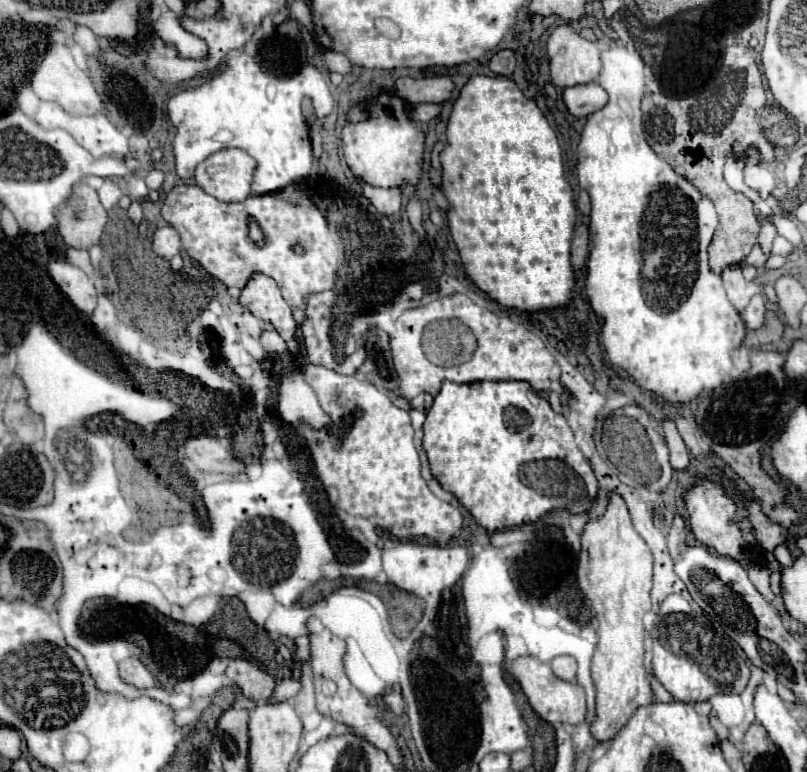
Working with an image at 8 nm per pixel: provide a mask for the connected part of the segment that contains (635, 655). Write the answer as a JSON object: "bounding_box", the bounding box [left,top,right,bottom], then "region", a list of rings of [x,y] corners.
{"bounding_box":[578,494,654,742],"region":[[[618,494],[610,496],[610,504],[606,514],[596,520],[588,522],[582,534],[582,552],[578,562],[578,586],[586,598],[592,602],[592,610],[598,618],[598,650],[594,652],[592,660],[592,678],[596,688],[596,720],[590,726],[594,740],[606,742],[612,740],[620,728],[628,722],[636,708],[648,706],[654,702],[654,692],[648,682],[644,670],[644,624],[642,616],[650,610],[650,588],[652,588],[652,554],[646,542],[636,534],[630,522],[628,508]]]}

